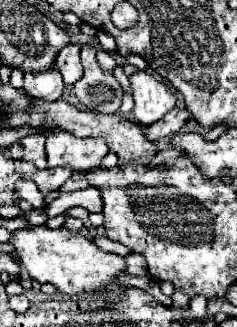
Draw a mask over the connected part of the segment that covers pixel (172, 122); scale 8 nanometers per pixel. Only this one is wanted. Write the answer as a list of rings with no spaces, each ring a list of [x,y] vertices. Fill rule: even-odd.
[[[173,108],[173,110],[167,112],[161,120],[153,122],[151,126],[145,126],[145,136],[147,136],[147,140],[151,140],[151,142],[165,140],[167,136],[175,134],[175,132],[185,124],[187,118],[189,118],[187,108]]]

